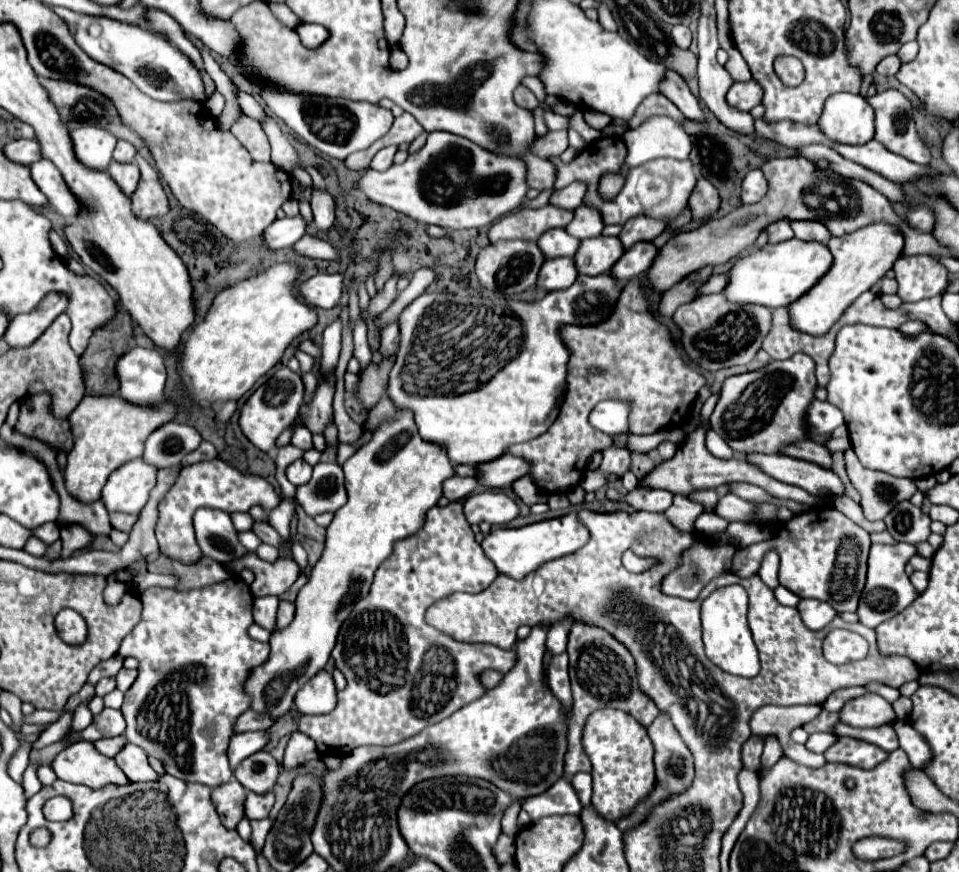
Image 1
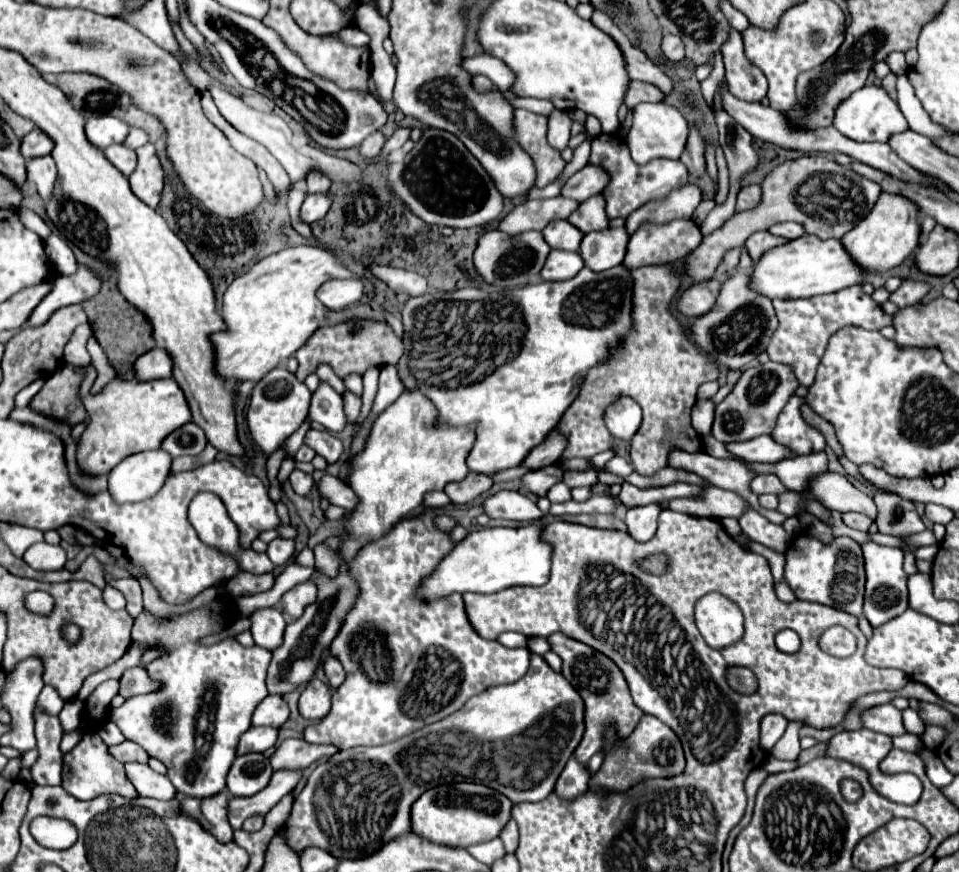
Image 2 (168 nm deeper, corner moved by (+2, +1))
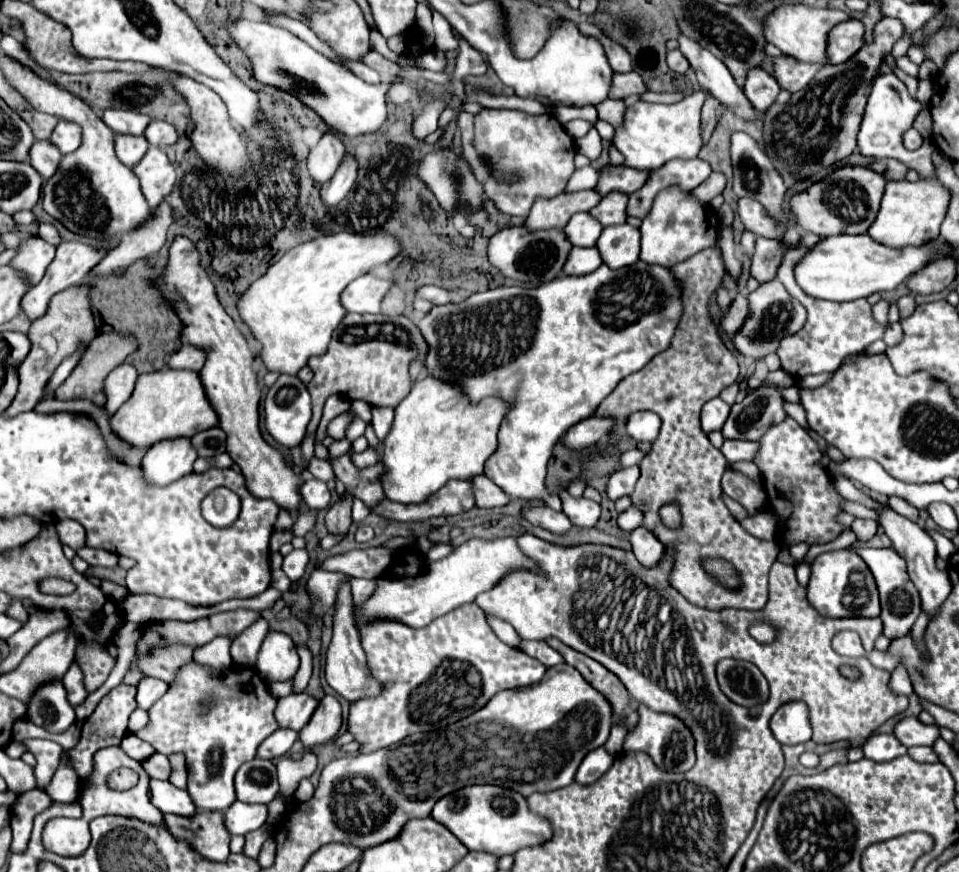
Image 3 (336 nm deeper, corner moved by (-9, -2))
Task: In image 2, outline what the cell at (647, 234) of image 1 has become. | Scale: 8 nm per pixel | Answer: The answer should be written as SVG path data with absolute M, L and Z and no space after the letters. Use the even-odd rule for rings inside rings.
M685 184L679 190L673 190L663 200L653 200L635 212L629 214L625 220L625 230L627 234L635 234L643 224L667 224L677 218L691 218L693 210L701 202L701 192L693 184Z

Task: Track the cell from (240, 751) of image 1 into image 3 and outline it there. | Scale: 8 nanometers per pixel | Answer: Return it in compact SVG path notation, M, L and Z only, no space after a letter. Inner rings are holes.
M278 729L274 731L274 735L270 739L266 739L260 749L258 749L258 757L262 759L278 759L282 755L286 755L290 751L290 747L294 745L294 741L298 739L298 733L292 729Z

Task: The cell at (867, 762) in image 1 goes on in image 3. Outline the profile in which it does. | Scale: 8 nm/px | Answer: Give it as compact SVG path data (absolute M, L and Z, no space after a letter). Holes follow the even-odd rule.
M876 733L872 735L864 747L864 757L866 759L872 759L872 761L892 761L896 759L898 755L904 755L906 753L906 747L894 737L894 735L882 735L882 733Z

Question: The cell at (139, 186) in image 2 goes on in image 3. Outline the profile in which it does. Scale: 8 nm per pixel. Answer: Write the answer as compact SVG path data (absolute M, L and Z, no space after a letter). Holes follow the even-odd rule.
M150 147L148 153L138 161L138 165L132 167L132 171L138 177L142 195L152 209L166 199L176 181L176 171L172 163L168 161L166 153L156 147Z

